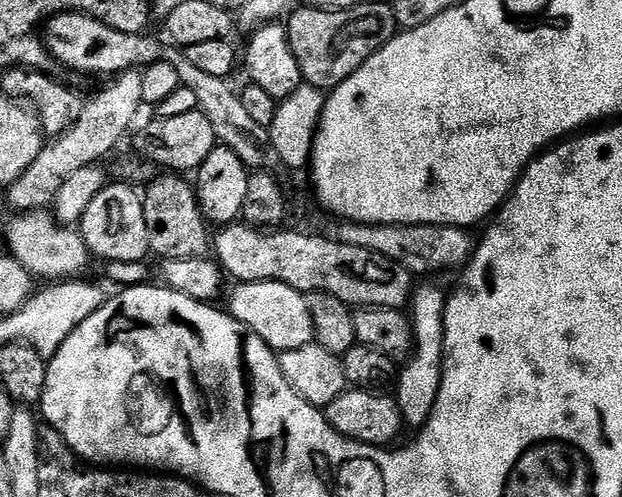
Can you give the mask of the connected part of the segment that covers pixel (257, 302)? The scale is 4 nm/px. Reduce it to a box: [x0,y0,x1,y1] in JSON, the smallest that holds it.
[227,282,313,352]

